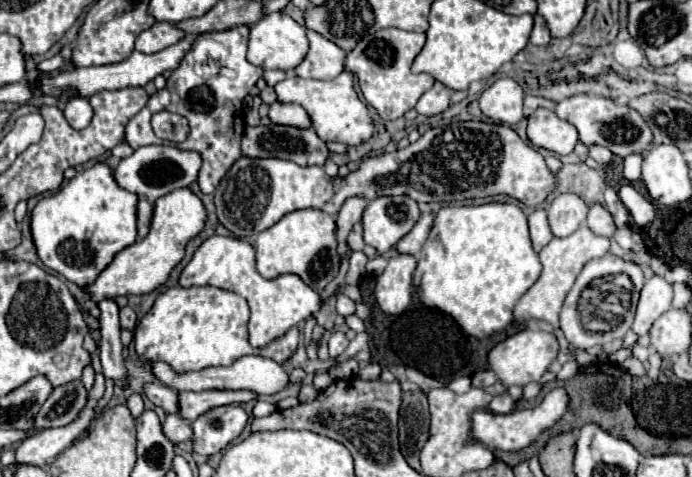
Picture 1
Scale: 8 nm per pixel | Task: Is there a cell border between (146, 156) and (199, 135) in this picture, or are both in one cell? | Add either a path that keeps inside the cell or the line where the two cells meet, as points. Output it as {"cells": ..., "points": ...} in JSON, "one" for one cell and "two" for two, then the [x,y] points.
{"cells":"two","points":[[177,145],[177,147],[180,150],[197,152],[201,156],[202,165],[200,171],[198,172],[198,177],[196,181]]}

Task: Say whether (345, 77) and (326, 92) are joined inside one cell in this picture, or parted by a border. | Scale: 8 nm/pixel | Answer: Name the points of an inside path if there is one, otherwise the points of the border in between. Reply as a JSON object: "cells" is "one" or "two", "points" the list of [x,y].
{"cells":"one","points":[[340,90]]}

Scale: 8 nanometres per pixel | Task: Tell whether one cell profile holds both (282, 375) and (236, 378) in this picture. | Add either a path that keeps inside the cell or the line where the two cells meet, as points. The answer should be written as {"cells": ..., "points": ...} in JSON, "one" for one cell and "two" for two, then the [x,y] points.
{"cells":"one","points":[[259,374]]}

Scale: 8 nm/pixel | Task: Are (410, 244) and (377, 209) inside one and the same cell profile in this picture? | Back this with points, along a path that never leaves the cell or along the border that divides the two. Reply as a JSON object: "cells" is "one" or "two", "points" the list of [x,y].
{"cells":"two","points":[[394,251],[396,244],[416,225],[423,211]]}

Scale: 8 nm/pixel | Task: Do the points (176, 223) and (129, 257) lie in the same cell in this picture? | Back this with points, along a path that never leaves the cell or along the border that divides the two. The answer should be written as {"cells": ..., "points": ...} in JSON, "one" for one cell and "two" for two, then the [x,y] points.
{"cells":"one","points":[[164,232],[144,262]]}

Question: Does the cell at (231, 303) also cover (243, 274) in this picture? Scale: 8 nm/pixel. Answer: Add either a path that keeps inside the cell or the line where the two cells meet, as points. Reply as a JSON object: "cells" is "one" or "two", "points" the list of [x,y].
{"cells":"two","points":[[196,286],[213,286],[214,288],[235,292],[242,296],[242,298],[245,298],[249,306],[247,321],[249,339]]}

